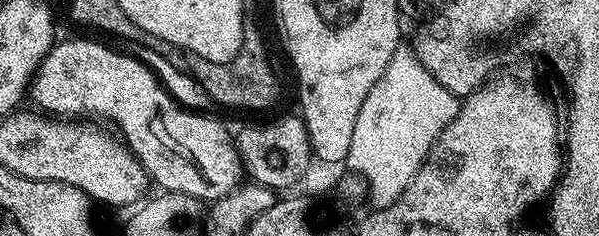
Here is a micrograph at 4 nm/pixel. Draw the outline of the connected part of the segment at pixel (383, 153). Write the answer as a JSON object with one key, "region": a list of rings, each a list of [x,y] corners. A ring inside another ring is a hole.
{"region":[[[401,45],[393,53],[393,57],[389,61],[389,65],[385,65],[385,73],[381,73],[381,77],[377,77],[377,85],[373,85],[373,89],[369,89],[369,97],[365,97],[365,105],[361,105],[361,113],[357,113],[357,125],[353,125],[353,142],[349,144],[349,153],[345,160],[346,166],[354,174],[358,175],[365,184],[365,195],[369,200],[371,198],[371,207],[378,209],[393,205],[393,201],[397,198],[407,185],[411,178],[417,173],[417,169],[424,161],[427,160],[427,154],[431,152],[431,146],[437,141],[439,134],[447,128],[447,123],[453,121],[453,117],[457,117],[459,112],[460,100],[453,93],[449,93],[449,89],[445,89],[438,81],[431,76],[429,69],[425,69],[425,65],[421,65],[421,61],[416,57],[414,50],[410,46]]]}

